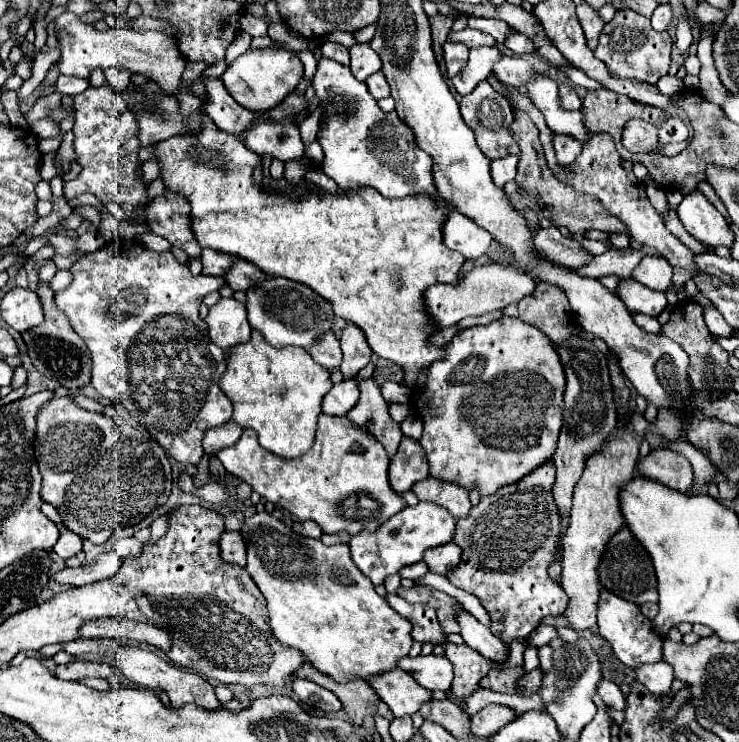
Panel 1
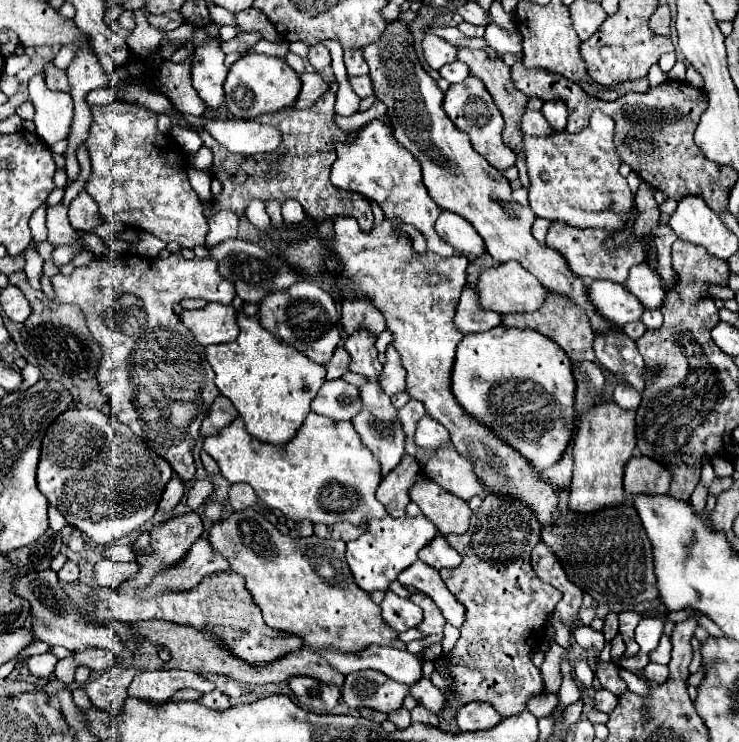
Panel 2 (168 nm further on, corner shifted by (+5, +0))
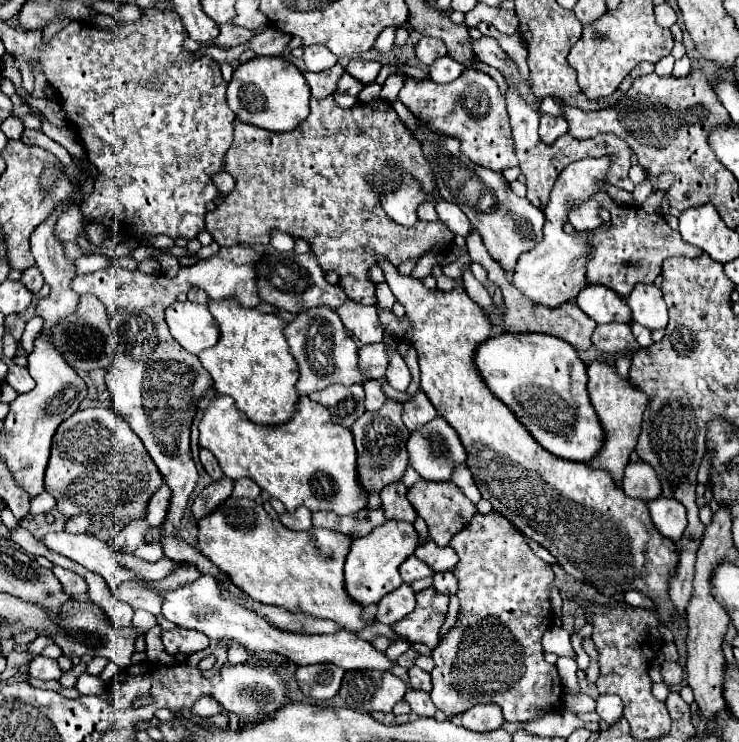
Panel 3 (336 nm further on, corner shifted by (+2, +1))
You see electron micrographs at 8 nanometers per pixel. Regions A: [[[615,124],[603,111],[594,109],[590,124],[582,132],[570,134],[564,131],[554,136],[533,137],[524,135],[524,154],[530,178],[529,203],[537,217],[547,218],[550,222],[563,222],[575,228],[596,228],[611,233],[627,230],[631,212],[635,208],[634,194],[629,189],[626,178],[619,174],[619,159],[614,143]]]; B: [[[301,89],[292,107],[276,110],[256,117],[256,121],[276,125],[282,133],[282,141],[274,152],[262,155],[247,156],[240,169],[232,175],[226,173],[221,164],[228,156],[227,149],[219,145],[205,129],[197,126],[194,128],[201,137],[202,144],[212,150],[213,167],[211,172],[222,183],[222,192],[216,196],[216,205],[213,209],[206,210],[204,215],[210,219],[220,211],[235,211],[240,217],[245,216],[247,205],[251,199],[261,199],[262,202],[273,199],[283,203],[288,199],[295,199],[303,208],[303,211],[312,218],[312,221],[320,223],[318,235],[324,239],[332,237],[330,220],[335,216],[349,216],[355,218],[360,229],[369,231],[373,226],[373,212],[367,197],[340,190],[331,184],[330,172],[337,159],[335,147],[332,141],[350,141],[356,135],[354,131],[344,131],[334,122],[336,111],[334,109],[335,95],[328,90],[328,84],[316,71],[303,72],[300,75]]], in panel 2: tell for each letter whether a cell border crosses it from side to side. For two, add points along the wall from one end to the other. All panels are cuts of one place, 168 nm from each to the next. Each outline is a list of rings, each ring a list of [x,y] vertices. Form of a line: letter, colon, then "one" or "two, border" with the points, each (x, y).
A: one
B: two, border (327, 88), (309, 107), (301, 109), (291, 107)

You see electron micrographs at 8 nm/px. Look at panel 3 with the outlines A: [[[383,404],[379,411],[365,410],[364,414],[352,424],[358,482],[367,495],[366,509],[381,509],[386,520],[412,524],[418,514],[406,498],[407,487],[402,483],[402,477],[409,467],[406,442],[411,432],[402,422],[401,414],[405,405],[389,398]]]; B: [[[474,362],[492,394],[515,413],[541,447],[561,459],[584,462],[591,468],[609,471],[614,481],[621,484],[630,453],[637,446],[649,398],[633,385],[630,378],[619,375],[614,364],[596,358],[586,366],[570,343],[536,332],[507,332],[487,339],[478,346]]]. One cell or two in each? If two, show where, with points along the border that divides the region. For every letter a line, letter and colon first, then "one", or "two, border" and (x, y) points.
A: two, border (401, 480), (388, 484), (378, 494), (381, 508)
B: two, border (587, 366), (586, 389), (589, 401), (604, 434), (601, 448), (589, 463)

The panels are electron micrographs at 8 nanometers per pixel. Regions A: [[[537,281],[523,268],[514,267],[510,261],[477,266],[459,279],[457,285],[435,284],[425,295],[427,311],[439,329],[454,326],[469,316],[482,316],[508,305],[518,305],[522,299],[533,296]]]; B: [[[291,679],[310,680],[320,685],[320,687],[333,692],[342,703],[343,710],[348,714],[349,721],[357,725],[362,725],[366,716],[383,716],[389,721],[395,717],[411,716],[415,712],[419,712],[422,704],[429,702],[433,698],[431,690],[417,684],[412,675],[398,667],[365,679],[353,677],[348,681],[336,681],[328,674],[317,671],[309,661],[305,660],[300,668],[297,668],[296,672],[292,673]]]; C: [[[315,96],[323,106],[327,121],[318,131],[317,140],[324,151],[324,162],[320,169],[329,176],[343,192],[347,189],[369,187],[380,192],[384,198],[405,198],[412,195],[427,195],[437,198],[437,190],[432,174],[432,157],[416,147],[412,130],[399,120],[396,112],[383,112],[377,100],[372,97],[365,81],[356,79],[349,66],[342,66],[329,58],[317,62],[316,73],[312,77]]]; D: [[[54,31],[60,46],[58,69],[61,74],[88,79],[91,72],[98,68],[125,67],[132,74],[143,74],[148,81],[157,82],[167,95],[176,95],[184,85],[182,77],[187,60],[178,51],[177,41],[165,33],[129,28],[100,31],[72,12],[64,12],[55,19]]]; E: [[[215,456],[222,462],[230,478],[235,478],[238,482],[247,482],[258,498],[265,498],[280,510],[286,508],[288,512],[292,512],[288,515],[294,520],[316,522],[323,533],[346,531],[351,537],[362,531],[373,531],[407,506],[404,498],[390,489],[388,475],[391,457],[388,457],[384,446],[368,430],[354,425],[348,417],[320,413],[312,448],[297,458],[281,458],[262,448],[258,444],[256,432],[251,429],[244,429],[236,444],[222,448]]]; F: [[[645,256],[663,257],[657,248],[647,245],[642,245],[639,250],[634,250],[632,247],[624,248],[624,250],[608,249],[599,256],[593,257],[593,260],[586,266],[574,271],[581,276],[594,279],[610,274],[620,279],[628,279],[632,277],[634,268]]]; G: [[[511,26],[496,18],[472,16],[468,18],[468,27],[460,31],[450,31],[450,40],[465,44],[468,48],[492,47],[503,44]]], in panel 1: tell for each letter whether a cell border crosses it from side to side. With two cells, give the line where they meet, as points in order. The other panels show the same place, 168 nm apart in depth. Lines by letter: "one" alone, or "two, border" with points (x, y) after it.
A: one
B: two, border (365, 679), (367, 685), (395, 716)
C: one
D: one
E: one
F: one
G: two, border (468, 27), (480, 29), (497, 42)

